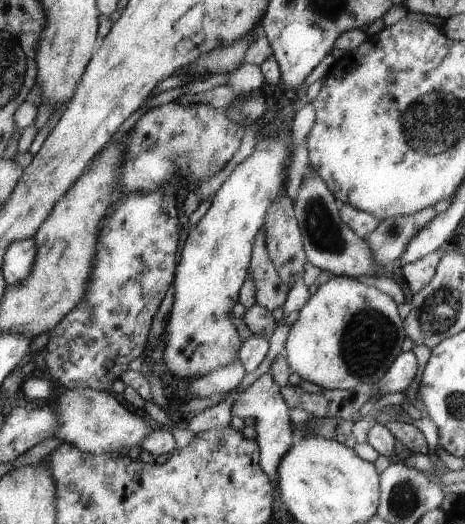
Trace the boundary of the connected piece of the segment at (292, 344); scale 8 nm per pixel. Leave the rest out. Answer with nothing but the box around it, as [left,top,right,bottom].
[284,275,405,390]

